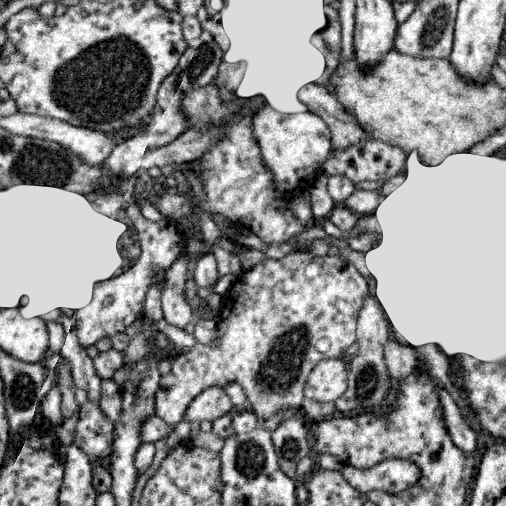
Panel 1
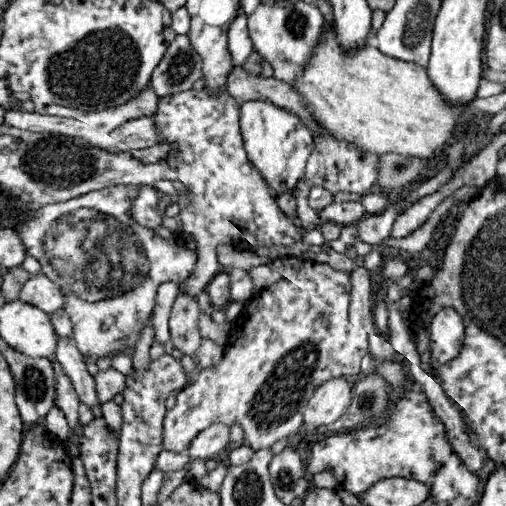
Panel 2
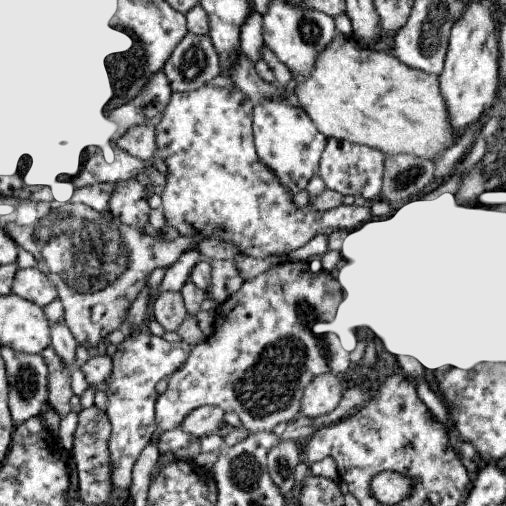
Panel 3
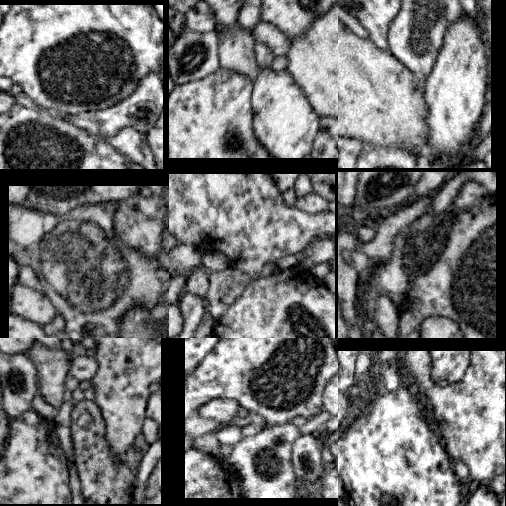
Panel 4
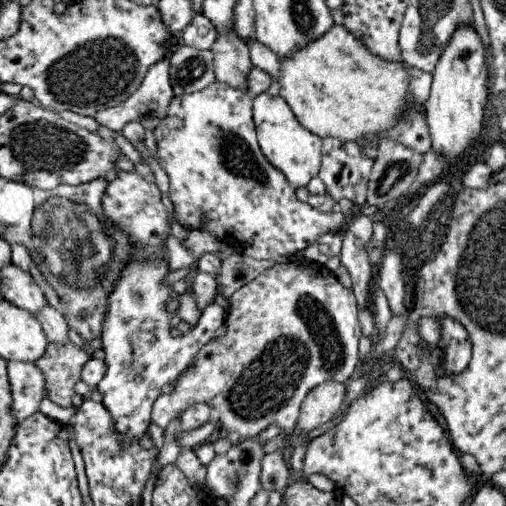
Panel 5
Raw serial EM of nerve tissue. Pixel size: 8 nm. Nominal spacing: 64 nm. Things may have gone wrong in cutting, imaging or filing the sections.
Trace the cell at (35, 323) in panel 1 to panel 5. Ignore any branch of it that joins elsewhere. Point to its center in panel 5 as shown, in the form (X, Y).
(16, 336)

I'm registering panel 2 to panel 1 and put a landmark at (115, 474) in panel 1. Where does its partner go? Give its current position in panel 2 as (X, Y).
(120, 499)

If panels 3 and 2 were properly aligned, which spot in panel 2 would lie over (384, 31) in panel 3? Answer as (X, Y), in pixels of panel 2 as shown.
(369, 19)

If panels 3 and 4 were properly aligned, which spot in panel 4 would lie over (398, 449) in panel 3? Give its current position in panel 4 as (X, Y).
(398, 466)

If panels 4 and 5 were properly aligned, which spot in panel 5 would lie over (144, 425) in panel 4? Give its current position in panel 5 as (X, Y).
(150, 431)

